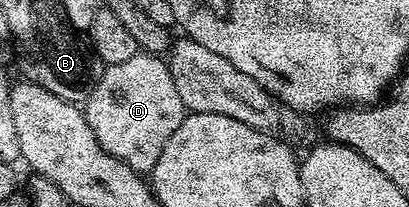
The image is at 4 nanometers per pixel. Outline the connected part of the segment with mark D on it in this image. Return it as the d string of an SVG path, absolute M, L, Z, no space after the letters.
M137 52L122 64L104 66L82 109L100 147L141 176L158 164L166 140L178 132L178 124L186 117L167 61L161 55L145 52Z

